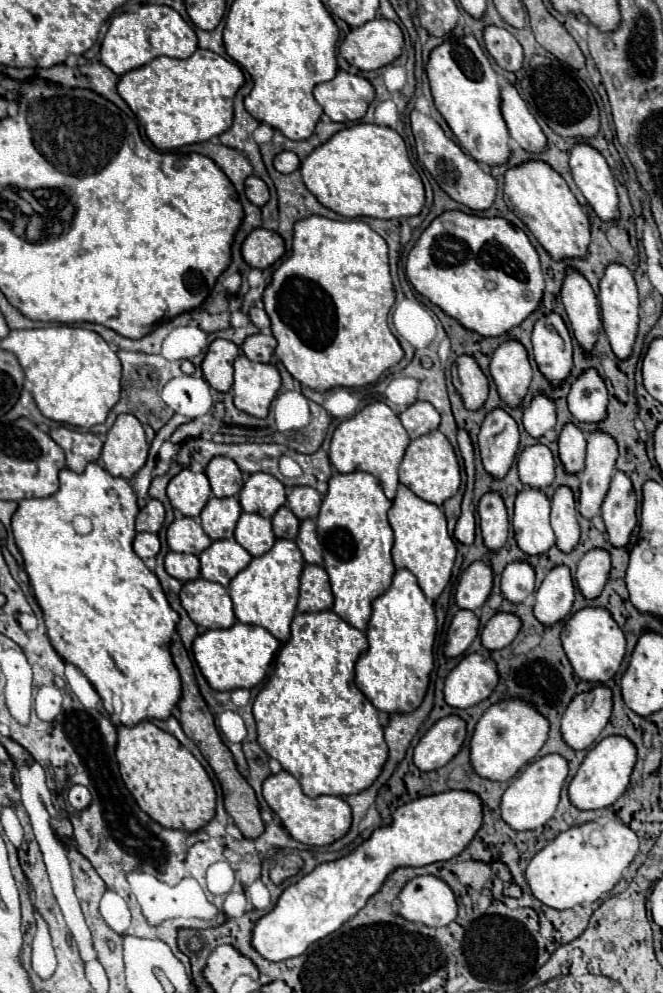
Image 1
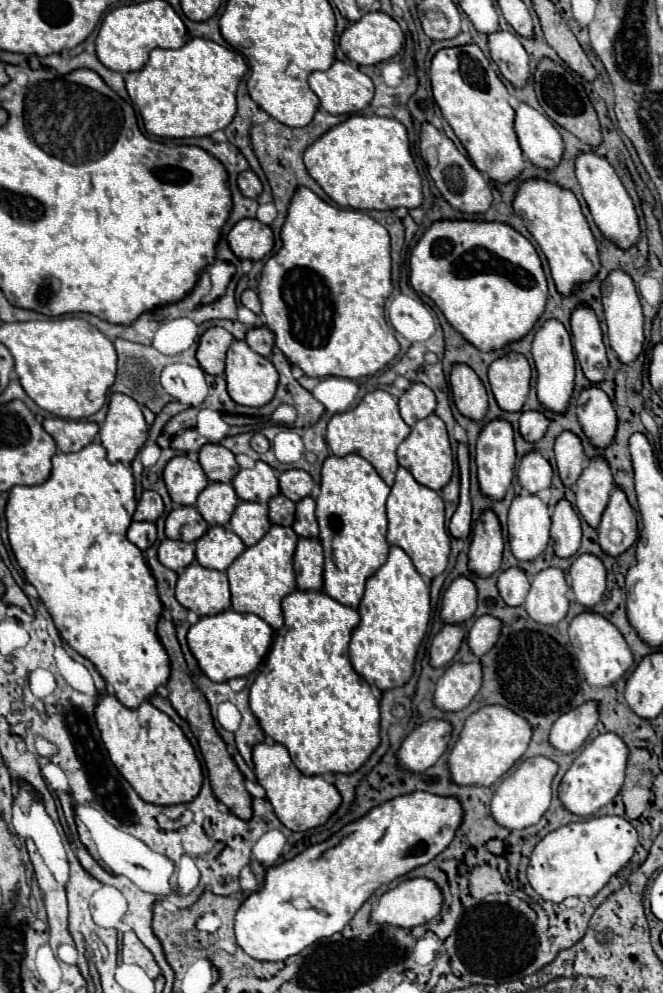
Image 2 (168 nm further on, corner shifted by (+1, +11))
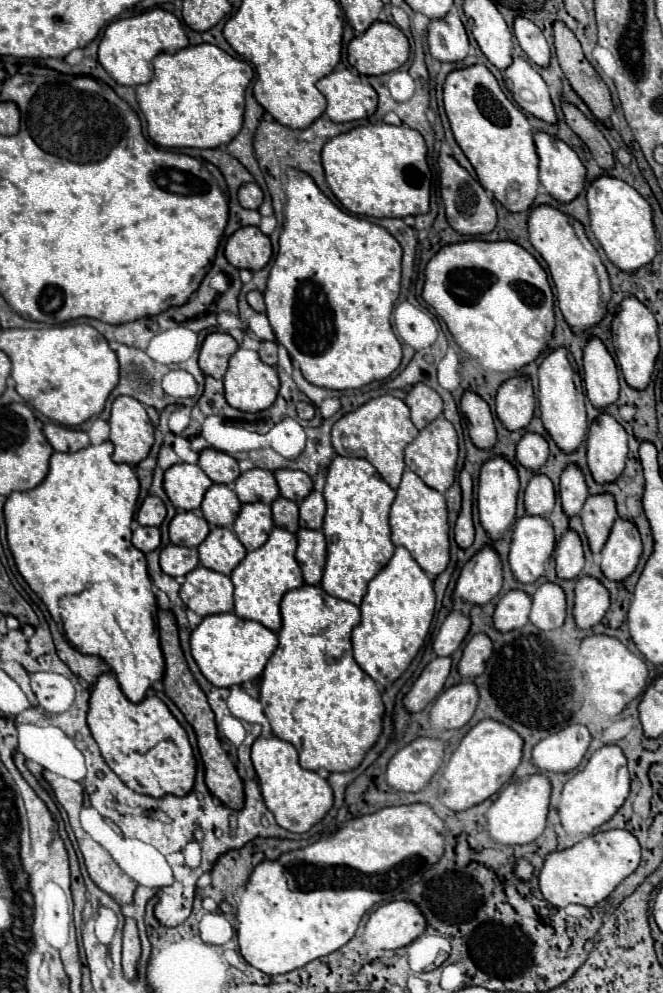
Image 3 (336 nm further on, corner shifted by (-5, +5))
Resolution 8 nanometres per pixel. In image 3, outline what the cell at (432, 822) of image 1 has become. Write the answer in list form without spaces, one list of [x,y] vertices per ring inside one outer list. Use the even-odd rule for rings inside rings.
[[[428,804],[388,806],[374,814],[348,820],[336,834],[322,836],[312,846],[282,854],[276,862],[262,862],[252,872],[238,900],[238,944],[244,960],[268,976],[286,974],[304,964],[328,956],[344,946],[356,932],[362,916],[380,902],[416,884],[424,868],[432,868],[444,854],[446,824]]]

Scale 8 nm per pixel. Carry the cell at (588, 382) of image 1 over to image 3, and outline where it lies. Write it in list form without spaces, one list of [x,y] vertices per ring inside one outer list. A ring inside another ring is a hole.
[[[600,412],[588,428],[588,466],[596,482],[614,482],[624,468],[628,434],[610,414]]]

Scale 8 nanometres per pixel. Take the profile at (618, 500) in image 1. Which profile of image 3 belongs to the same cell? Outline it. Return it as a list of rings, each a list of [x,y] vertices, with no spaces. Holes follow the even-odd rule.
[[[618,518],[610,530],[608,542],[602,548],[600,568],[610,580],[624,580],[630,576],[640,560],[642,540],[634,522]]]

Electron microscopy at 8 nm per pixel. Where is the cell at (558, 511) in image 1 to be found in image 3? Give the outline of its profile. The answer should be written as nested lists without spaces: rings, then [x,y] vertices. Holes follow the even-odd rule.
[[[566,530],[556,548],[556,574],[558,578],[578,578],[584,568],[584,550],[578,532]]]

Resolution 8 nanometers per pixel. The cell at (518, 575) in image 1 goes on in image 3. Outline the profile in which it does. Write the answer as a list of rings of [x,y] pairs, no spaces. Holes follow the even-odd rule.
[[[510,590],[506,592],[494,612],[494,624],[498,630],[508,632],[514,628],[522,628],[528,622],[532,606],[532,596],[524,590]]]

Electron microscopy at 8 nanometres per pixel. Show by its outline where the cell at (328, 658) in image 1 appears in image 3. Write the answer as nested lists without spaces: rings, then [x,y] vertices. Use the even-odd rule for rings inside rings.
[[[304,584],[302,588],[286,592],[280,604],[280,614],[282,630],[278,632],[278,648],[264,668],[260,686],[260,704],[264,706],[272,732],[276,738],[290,742],[298,750],[300,766],[306,770],[354,770],[380,738],[384,716],[384,704],[374,680],[360,670],[352,656],[350,634],[360,624],[360,610],[346,600],[324,594],[318,586]]]

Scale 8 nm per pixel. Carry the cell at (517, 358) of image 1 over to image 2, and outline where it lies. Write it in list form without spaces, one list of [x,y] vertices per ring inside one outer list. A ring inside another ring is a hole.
[[[508,354],[490,364],[488,382],[504,412],[520,412],[530,390],[530,364],[522,354]]]

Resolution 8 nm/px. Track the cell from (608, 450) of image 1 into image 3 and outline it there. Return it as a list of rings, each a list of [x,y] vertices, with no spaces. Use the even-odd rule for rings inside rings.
[[[610,492],[588,496],[584,508],[580,510],[580,518],[584,524],[584,532],[588,536],[590,550],[594,554],[600,552],[604,542],[608,540],[614,520],[618,518],[614,496]]]

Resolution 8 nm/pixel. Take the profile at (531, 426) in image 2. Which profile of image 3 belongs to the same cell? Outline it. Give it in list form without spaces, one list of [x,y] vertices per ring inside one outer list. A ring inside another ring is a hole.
[[[526,432],[516,446],[516,460],[528,470],[538,470],[548,458],[548,442],[536,432]]]

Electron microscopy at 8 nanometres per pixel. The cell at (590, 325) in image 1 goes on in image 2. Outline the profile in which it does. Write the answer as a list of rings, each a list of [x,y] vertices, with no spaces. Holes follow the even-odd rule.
[[[578,306],[572,314],[572,344],[576,360],[582,366],[584,376],[592,384],[600,384],[606,378],[608,372],[608,358],[606,348],[602,342],[602,330],[600,322],[588,306]]]

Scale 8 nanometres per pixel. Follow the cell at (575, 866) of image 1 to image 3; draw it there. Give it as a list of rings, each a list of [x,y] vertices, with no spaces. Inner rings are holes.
[[[606,830],[592,834],[572,848],[550,852],[544,860],[544,866],[538,874],[538,884],[542,896],[558,908],[566,908],[568,904],[582,904],[582,906],[596,906],[598,902],[606,900],[610,892],[630,876],[640,862],[640,844],[634,834],[628,830]]]

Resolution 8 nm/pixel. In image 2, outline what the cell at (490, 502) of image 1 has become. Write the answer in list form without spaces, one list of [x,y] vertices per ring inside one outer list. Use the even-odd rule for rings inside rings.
[[[486,510],[474,526],[474,536],[468,552],[468,570],[476,578],[492,576],[502,562],[502,530],[494,512]]]

